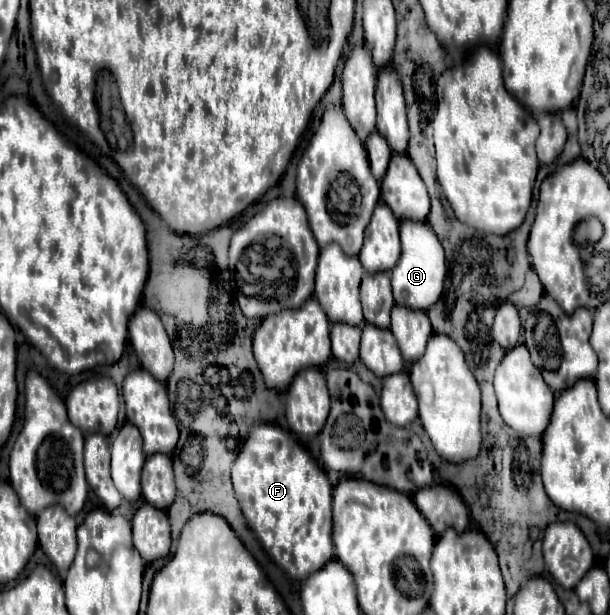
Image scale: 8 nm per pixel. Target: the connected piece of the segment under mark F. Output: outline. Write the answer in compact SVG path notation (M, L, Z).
M268 422L254 424L232 466L232 484L248 526L292 578L304 580L332 558L332 484L290 432Z

